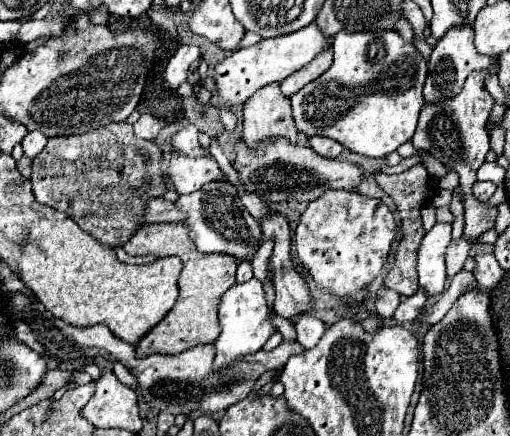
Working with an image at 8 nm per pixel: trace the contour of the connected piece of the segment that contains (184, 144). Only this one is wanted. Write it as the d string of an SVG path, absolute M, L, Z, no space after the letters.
M190 125L190 127L182 129L180 133L176 133L172 143L174 143L176 151L180 151L180 153L184 153L188 157L204 157L204 155L208 155L198 143L198 127L196 125Z

